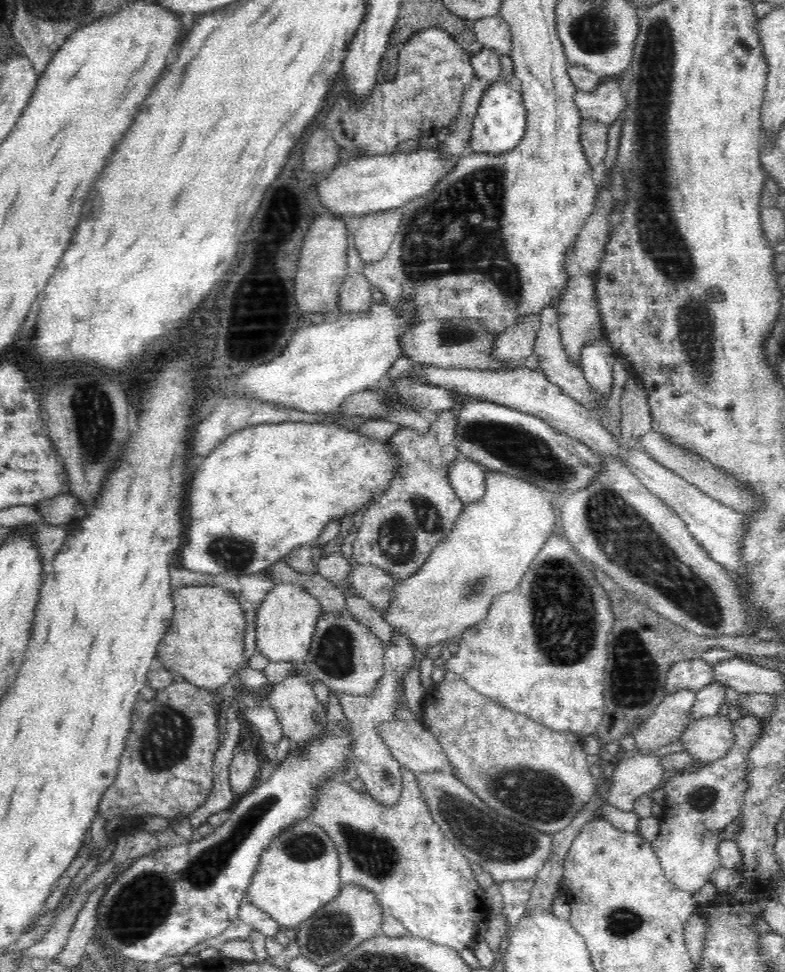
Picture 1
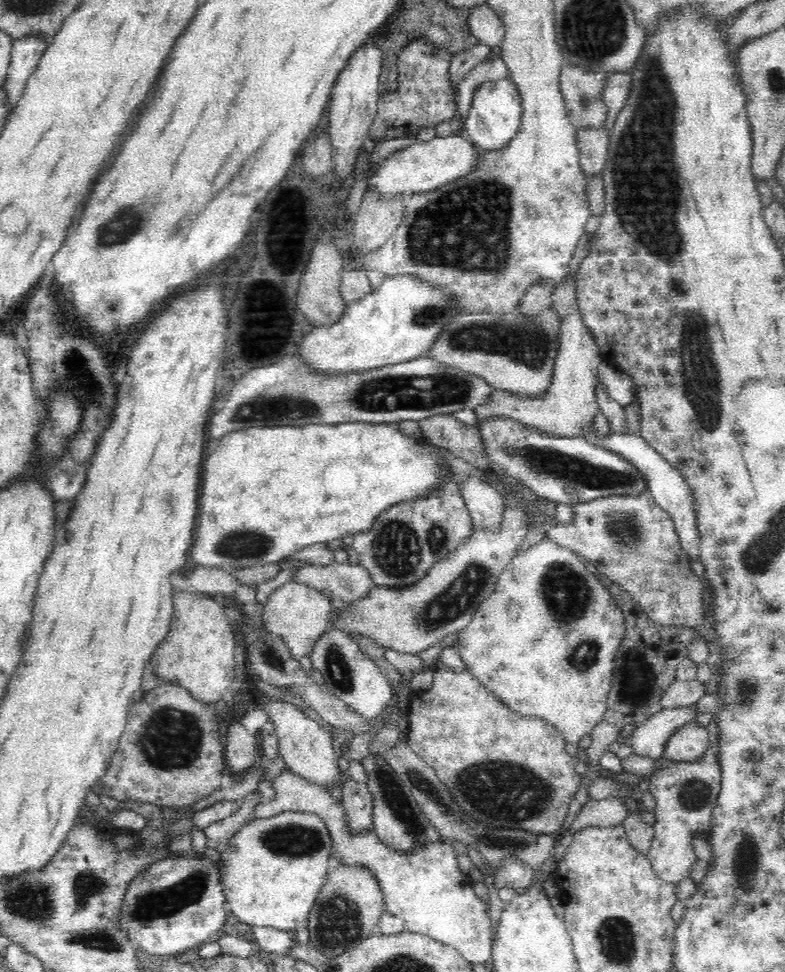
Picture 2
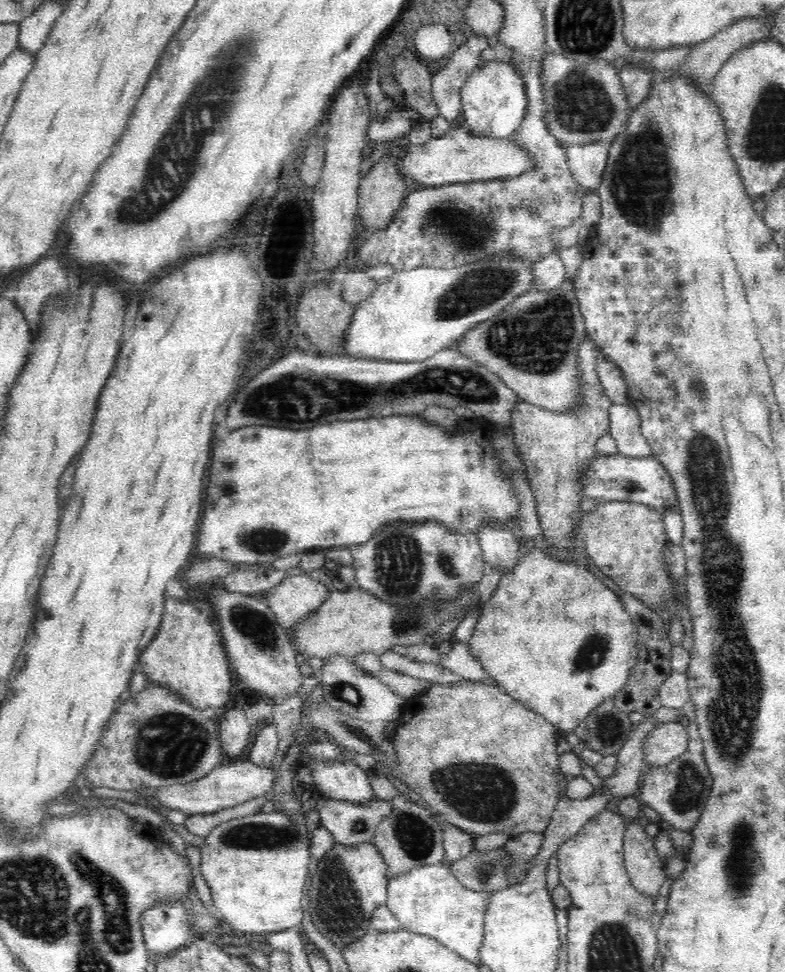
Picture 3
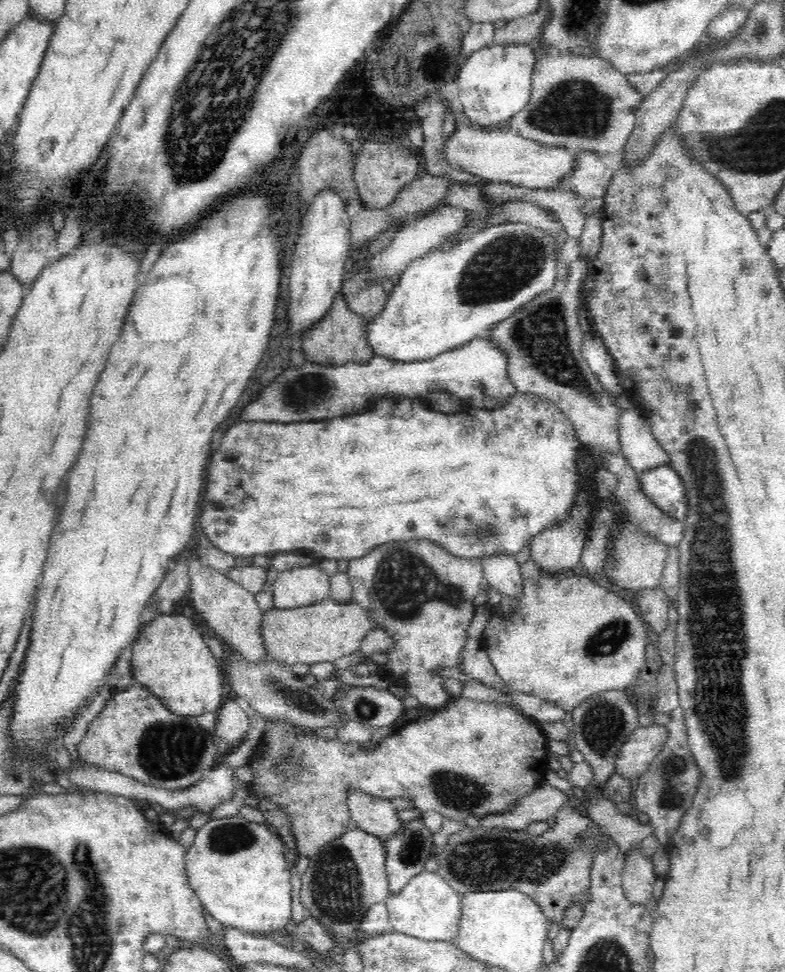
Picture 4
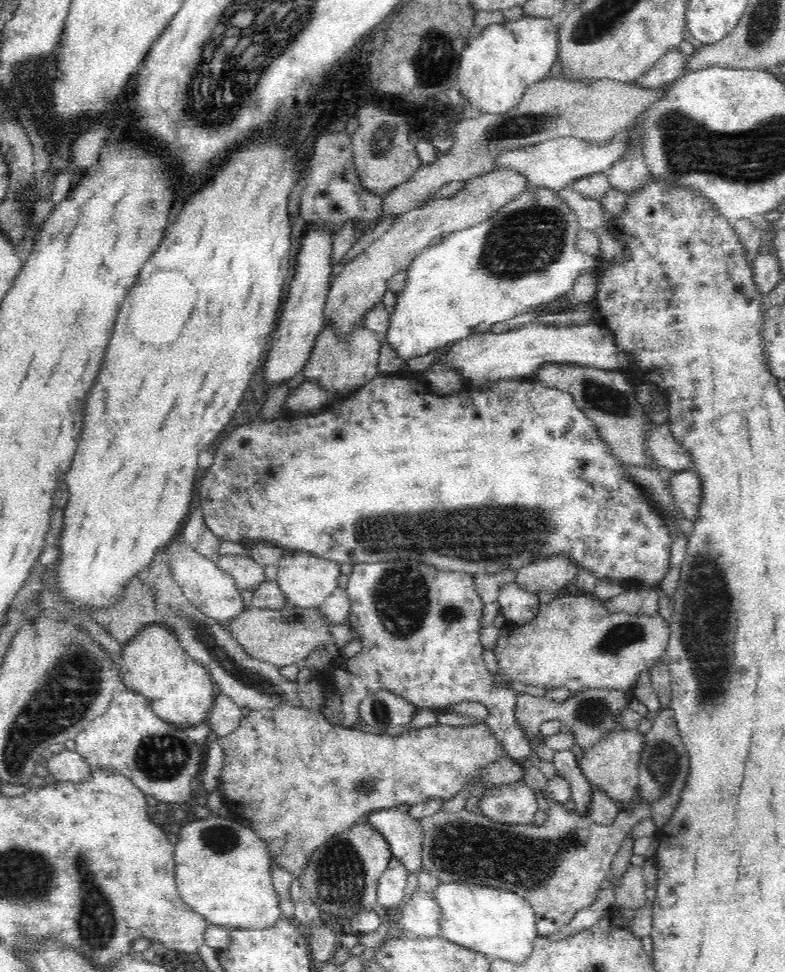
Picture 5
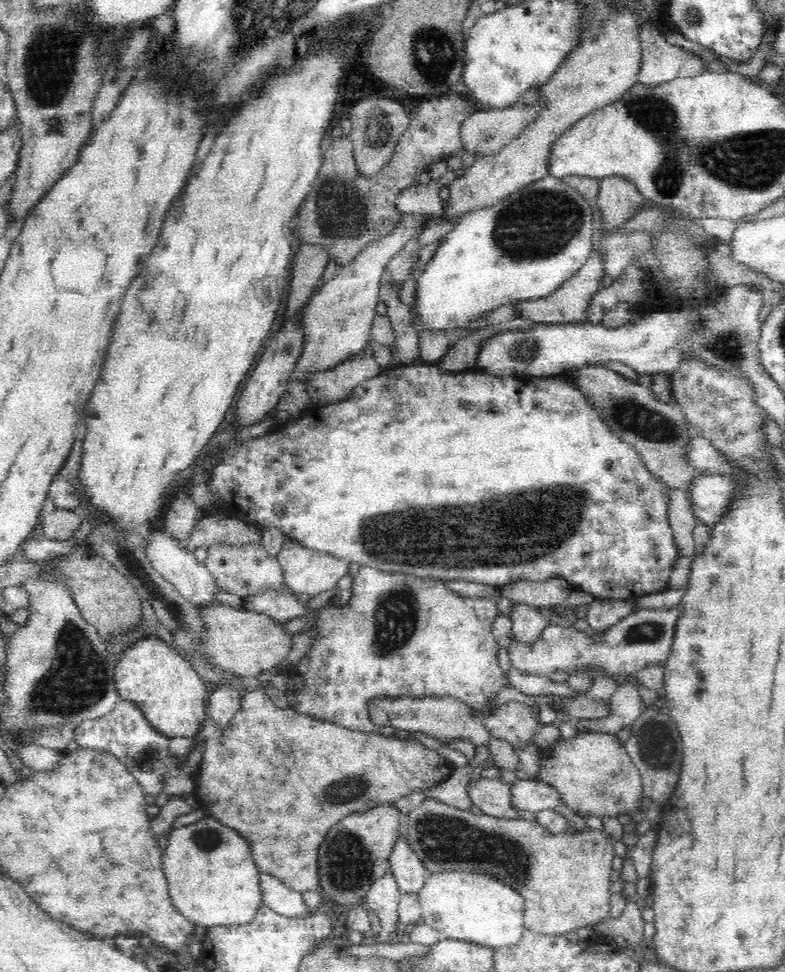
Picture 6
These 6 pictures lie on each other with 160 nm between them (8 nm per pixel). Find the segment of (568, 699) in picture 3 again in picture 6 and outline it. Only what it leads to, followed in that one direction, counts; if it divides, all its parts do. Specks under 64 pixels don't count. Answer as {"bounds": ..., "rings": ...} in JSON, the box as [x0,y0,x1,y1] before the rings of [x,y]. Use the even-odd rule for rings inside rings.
{"bounds":[509,604,685,677],"rings":[[[682,604],[672,609],[636,610],[635,613],[621,620],[616,627],[609,629],[606,635],[600,636],[598,642],[595,642],[584,631],[580,630],[577,623],[569,628],[559,625],[549,625],[542,634],[542,637],[530,647],[522,645],[522,643],[518,643],[515,640],[509,649],[511,665],[529,675],[550,677],[557,672],[574,674],[586,669],[592,669],[596,671],[596,674],[600,672],[606,672],[606,674],[610,675],[626,674],[646,668],[647,666],[665,664],[673,649],[678,622],[684,614],[685,607]]]}

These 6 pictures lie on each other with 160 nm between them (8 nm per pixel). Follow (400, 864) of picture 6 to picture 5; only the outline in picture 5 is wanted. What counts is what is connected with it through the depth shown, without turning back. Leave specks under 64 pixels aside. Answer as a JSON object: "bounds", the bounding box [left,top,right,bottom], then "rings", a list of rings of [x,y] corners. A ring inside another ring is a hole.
{"bounds":[365,807,425,876],"rings":[[[394,807],[386,810],[378,810],[378,812],[372,812],[372,814],[365,819],[372,823],[372,825],[387,838],[393,857],[405,868],[407,876],[410,876],[410,874],[418,876],[422,870],[425,870],[421,857],[421,828],[417,818],[410,816],[408,812],[402,813],[397,807]]]}

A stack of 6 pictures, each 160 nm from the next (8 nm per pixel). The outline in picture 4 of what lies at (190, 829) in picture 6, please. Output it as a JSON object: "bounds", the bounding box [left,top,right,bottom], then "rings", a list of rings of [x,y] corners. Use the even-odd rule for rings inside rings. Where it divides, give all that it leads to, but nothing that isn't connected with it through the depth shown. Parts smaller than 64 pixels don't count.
{"bounds":[185,815,292,935],"rings":[[[240,815],[210,819],[197,828],[194,844],[185,852],[185,876],[204,910],[223,926],[260,935],[282,934],[292,914],[292,873],[285,858],[280,835],[272,833],[265,823],[251,822]]]}

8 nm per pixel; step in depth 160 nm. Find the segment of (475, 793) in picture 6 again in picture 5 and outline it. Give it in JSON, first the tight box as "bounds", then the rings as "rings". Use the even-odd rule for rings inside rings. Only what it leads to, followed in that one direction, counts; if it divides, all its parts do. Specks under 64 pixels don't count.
{"bounds":[479,780,542,827],"rings":[[[523,780],[486,789],[479,797],[484,816],[501,823],[524,823],[531,827],[536,811],[542,807],[536,791]]]}

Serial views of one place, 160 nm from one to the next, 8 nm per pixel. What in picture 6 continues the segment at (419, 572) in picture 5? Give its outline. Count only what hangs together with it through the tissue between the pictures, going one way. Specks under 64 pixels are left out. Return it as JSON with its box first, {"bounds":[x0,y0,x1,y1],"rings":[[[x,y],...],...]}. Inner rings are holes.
{"bounds":[288,566,510,737],"rings":[[[361,566],[356,578],[353,579],[351,587],[352,600],[348,602],[348,608],[352,608],[352,612],[358,614],[346,614],[346,616],[332,616],[332,614],[314,614],[314,622],[310,624],[310,634],[316,632],[316,636],[312,638],[309,649],[306,654],[298,661],[298,664],[289,671],[289,693],[296,696],[294,704],[288,708],[292,709],[294,713],[305,714],[306,716],[324,719],[324,721],[336,723],[350,730],[357,730],[362,732],[371,732],[381,734],[382,736],[394,737],[396,730],[390,725],[378,725],[372,721],[370,717],[371,703],[373,701],[384,701],[385,698],[444,698],[444,696],[452,696],[458,698],[465,704],[470,704],[475,711],[480,712],[484,708],[484,704],[488,702],[490,696],[495,696],[504,688],[508,688],[510,680],[504,671],[498,666],[498,652],[500,646],[493,634],[493,625],[496,618],[500,616],[499,601],[501,598],[494,598],[494,596],[486,596],[486,598],[464,598],[459,594],[445,587],[444,582],[438,580],[430,580],[428,578],[408,576],[399,573],[388,573],[378,570],[376,567]]]}

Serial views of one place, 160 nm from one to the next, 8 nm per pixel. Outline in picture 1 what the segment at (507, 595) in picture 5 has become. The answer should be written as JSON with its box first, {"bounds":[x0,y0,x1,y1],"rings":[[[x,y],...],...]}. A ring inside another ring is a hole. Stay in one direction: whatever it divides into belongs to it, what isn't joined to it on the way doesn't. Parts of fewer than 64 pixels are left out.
{"bounds":[450,455,486,505],"rings":[[[460,455],[450,468],[450,484],[464,505],[480,502],[486,494],[486,468]]]}

